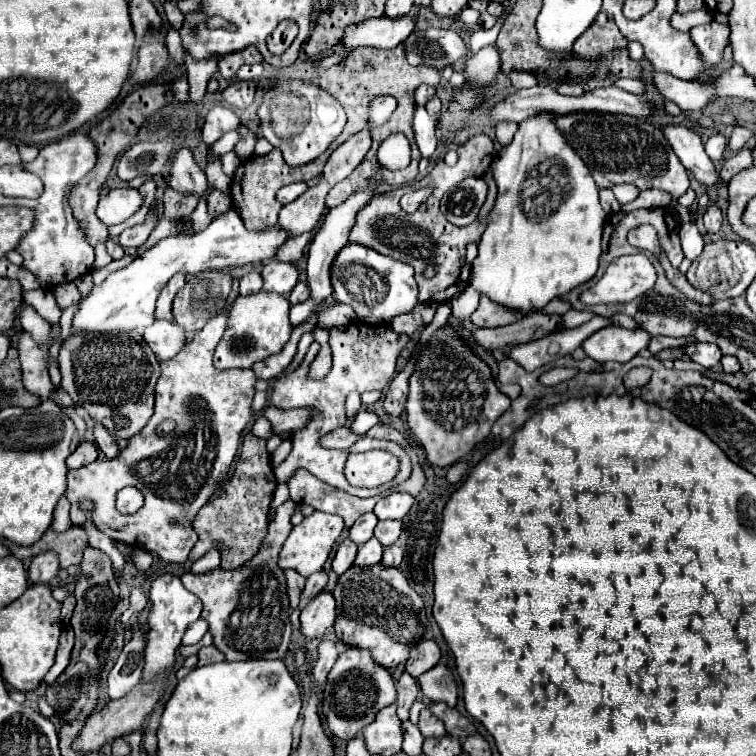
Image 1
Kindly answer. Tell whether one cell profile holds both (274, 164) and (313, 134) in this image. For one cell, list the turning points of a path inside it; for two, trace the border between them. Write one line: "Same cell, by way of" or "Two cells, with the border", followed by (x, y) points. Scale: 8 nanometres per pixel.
Two cells, with the border (274, 148), (281, 150), (283, 158), (289, 166), (306, 166), (321, 156), (323, 152), (326, 152), (330, 145), (342, 135)

